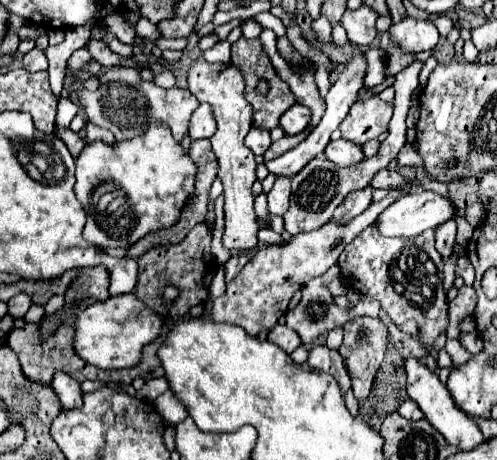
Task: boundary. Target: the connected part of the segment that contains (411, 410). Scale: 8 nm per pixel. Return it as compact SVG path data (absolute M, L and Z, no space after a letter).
M405 400L399 408L399 414L407 420L421 420L423 418L423 412L417 408L417 402L413 402L413 400Z

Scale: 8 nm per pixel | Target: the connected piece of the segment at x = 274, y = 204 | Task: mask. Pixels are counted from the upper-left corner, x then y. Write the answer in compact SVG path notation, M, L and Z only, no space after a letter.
M279 176L275 180L275 186L271 188L271 192L267 194L269 212L275 216L283 216L289 208L289 196L291 196L291 178Z

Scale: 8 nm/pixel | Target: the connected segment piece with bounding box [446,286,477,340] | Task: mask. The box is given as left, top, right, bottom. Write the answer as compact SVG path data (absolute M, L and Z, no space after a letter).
M461 286L459 294L449 302L449 332L446 333L447 338L457 338L459 336L459 322L469 316L473 312L477 304L477 296L473 286Z

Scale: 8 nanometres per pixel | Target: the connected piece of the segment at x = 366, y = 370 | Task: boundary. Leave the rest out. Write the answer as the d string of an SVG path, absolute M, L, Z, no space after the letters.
M361 316L361 318L353 318L345 324L345 336L343 336L343 344L339 348L339 354L345 360L345 368L351 376L351 386L353 386L357 400L365 400L371 392L373 378L375 378L375 374L383 362L383 354L387 350L387 342L389 342L387 338L389 338L387 326L379 318Z

